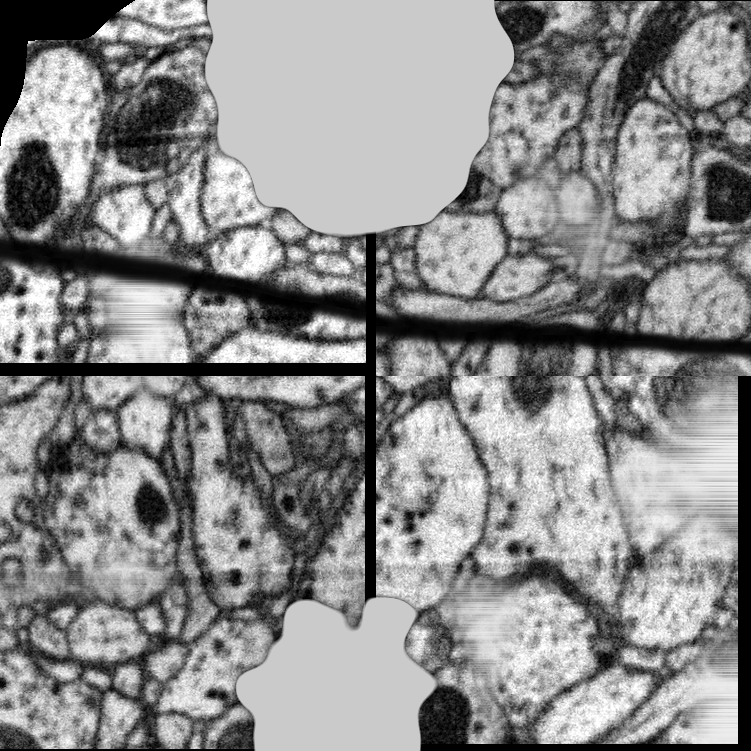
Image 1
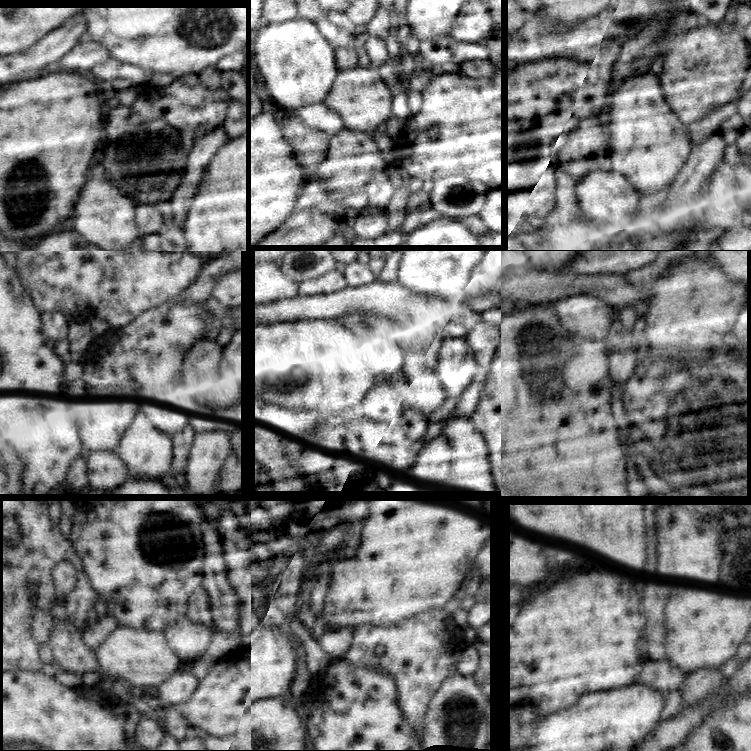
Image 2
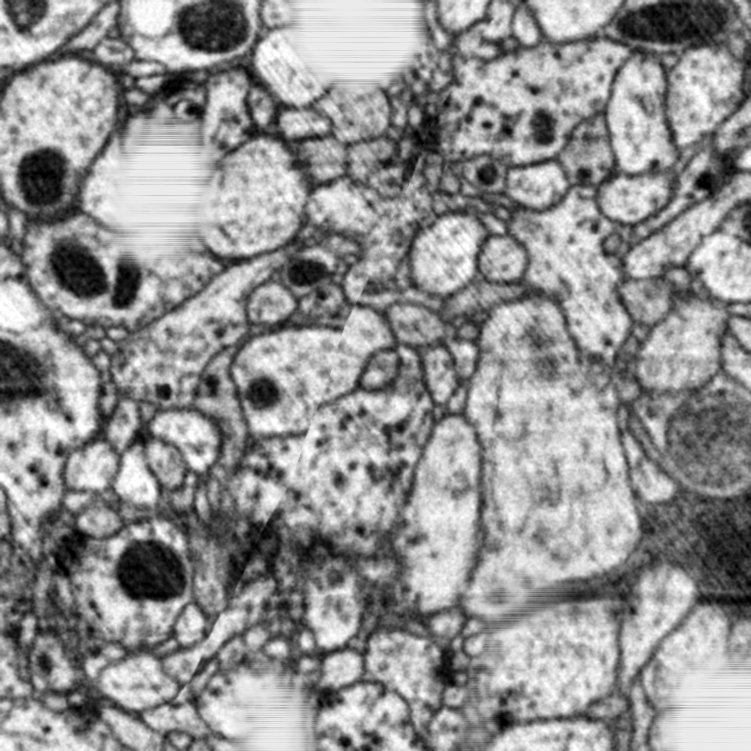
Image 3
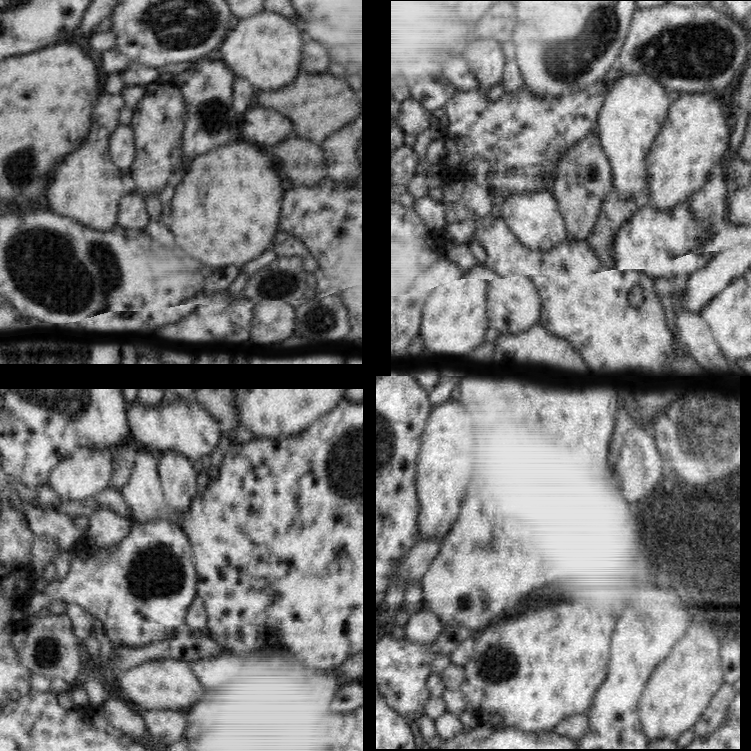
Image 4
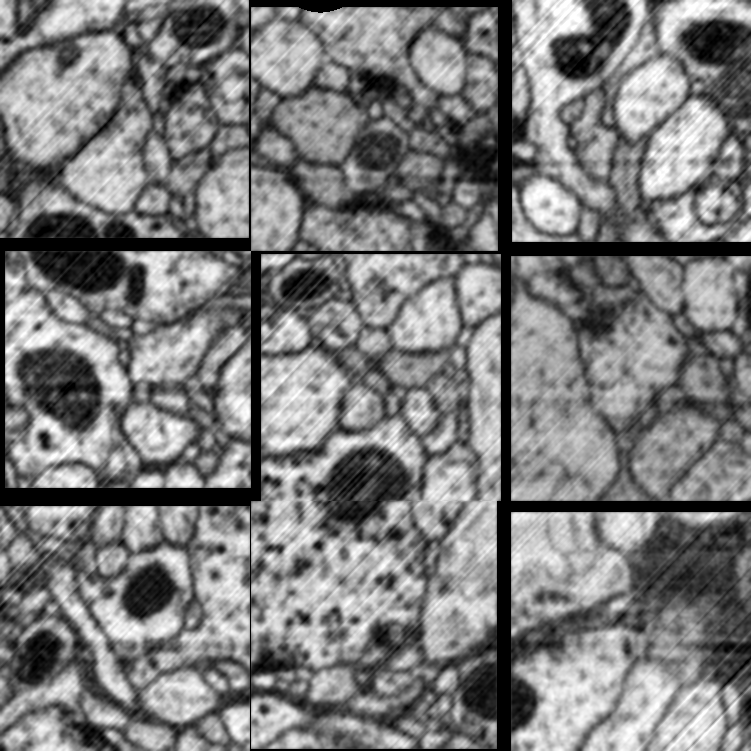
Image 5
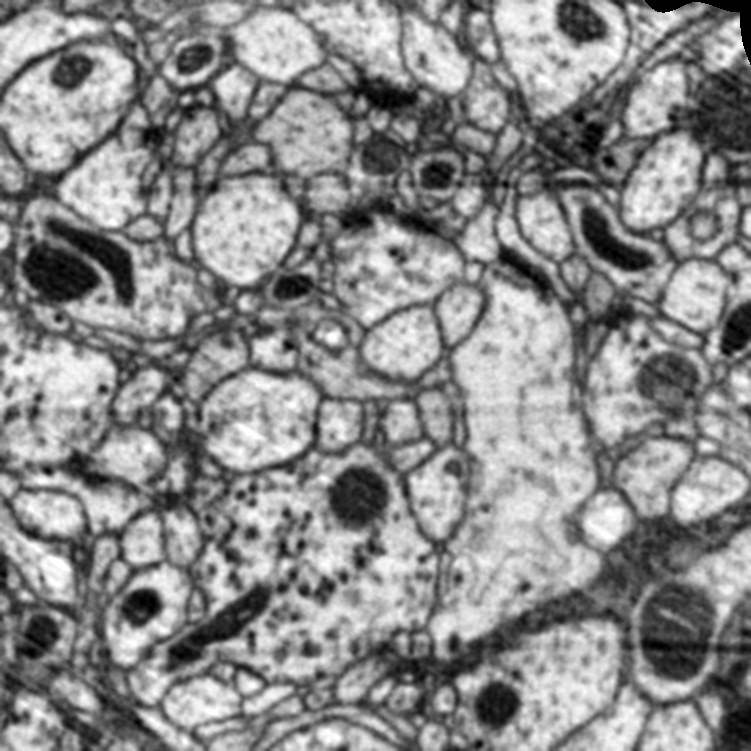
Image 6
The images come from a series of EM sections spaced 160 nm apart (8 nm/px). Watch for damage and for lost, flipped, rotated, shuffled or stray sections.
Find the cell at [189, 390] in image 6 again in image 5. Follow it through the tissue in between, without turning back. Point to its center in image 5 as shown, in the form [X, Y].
[225, 346]

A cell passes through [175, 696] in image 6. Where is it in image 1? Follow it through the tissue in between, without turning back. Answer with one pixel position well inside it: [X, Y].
[100, 634]

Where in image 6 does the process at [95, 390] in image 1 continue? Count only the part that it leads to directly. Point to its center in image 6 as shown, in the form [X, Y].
[55, 515]

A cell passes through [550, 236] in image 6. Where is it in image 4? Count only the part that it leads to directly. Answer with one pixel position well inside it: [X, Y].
[536, 220]

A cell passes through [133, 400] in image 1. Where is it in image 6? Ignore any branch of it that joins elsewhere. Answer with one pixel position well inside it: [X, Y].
[142, 541]

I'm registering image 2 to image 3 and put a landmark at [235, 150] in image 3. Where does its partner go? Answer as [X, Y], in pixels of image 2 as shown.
[220, 166]

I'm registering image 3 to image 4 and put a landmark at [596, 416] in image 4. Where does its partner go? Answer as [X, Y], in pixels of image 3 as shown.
[598, 441]

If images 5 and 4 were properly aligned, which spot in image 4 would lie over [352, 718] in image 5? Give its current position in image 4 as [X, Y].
[357, 724]

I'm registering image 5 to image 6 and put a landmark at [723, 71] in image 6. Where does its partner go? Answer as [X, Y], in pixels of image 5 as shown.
[734, 62]

